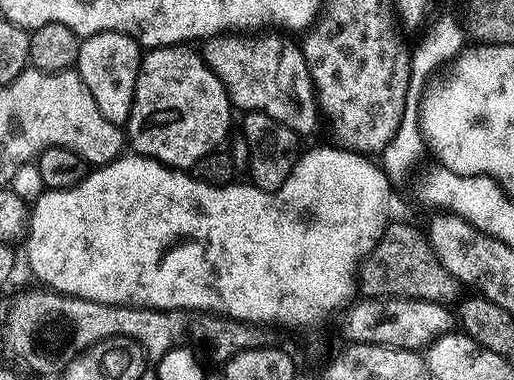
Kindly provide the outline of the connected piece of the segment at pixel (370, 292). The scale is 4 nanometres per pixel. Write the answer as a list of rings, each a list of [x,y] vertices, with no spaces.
[[[396,221],[384,229],[378,244],[364,259],[358,271],[358,286],[365,295],[374,298],[421,298],[445,304],[455,303],[462,289],[460,279],[440,261],[428,243],[427,233],[408,222]]]

